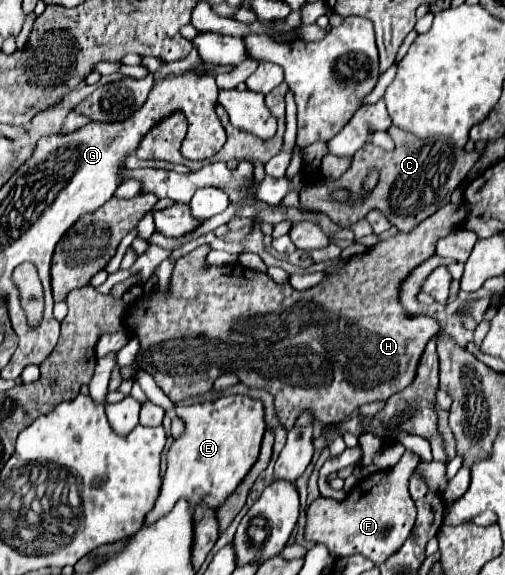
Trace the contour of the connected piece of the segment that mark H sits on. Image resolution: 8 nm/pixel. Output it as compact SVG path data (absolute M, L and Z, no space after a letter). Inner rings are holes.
M464 203L460 205L444 205L442 209L438 209L432 217L424 219L414 231L410 233L400 233L392 239L386 239L386 241L380 241L376 243L374 247L370 247L366 253L354 257L348 261L348 265L344 265L340 271L336 273L330 273L322 283L306 289L306 291L296 291L294 287L290 287L288 283L286 285L278 285L272 277L268 277L266 273L258 273L258 271L252 271L252 269L246 269L242 265L224 265L224 267L206 267L204 265L204 259L208 255L210 248L208 245L200 245L196 247L194 251L190 251L188 255L176 259L174 263L174 273L172 273L172 281L170 281L170 295L164 297L160 291L148 295L148 297L142 297L140 301L136 301L132 307L128 307L126 315L124 315L124 325L130 333L136 333L140 337L140 353L138 353L138 365L148 371L154 381L158 383L158 387L174 401L174 403L180 403L180 401L186 401L186 399L192 399L192 397L200 397L204 393L208 393L214 385L214 381L220 377L220 375L226 375L226 373L234 373L238 375L240 383L244 383L246 387L254 387L254 389L266 389L272 397L274 397L274 409L276 409L276 415L278 415L278 421L284 425L286 431L292 429L292 425L296 423L296 419L302 415L302 413L312 413L312 417L316 421L322 421L322 423L342 423L344 419L348 419L348 415L352 411L356 411L360 405L364 403L370 403L370 401L376 401L376 399L388 399L390 395L394 395L396 391L404 389L406 385L412 383L414 375L416 375L416 365L418 365L418 359L426 347L426 343L440 331L440 321L434 319L434 317L408 317L402 309L402 305L398 303L398 287L400 287L400 281L406 277L406 261L408 261L408 273L420 265L424 259L428 259L432 253L434 253L434 245L440 237L446 237L450 231L454 231L456 227L460 227L460 221L464 221L464 217L468 215L468 209L464 209Z

